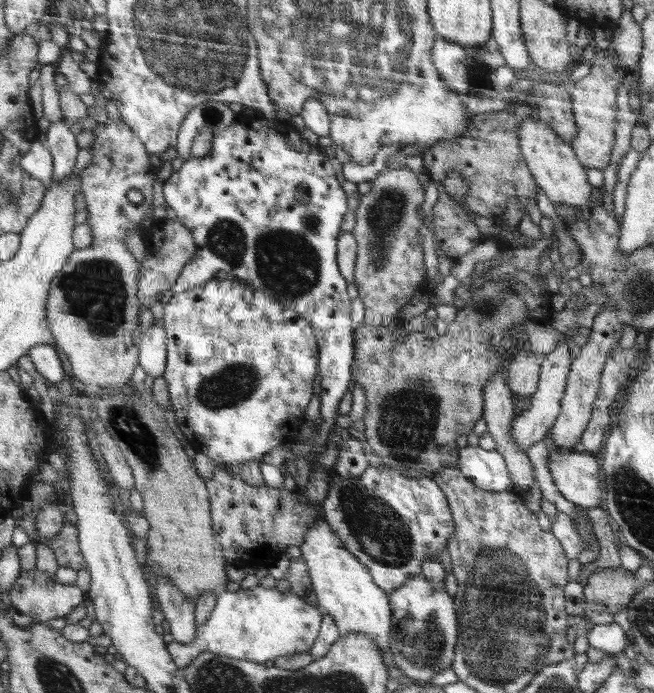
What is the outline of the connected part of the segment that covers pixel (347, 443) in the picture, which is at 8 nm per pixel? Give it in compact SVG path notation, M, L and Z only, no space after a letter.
M352 435L348 440L344 440L340 446L338 462L334 467L340 477L358 478L369 466L362 443Z

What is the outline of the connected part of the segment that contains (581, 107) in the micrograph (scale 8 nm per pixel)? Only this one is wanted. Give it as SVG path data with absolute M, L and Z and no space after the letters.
M604 47L596 49L590 73L572 84L569 89L571 107L577 127L577 135L572 138L571 146L581 163L588 168L604 170L610 164L610 154L614 148L614 122L616 122L616 96L620 86L620 74L610 64Z

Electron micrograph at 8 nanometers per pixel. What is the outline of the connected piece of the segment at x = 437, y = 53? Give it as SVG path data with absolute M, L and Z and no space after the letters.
M438 37L432 52L436 69L444 83L448 84L450 90L467 95L471 84L464 63L468 50L458 43Z

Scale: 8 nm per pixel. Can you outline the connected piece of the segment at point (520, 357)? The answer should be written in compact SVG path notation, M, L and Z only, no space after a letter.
M516 351L512 354L511 360L507 385L515 397L531 397L539 387L540 358L529 351Z

